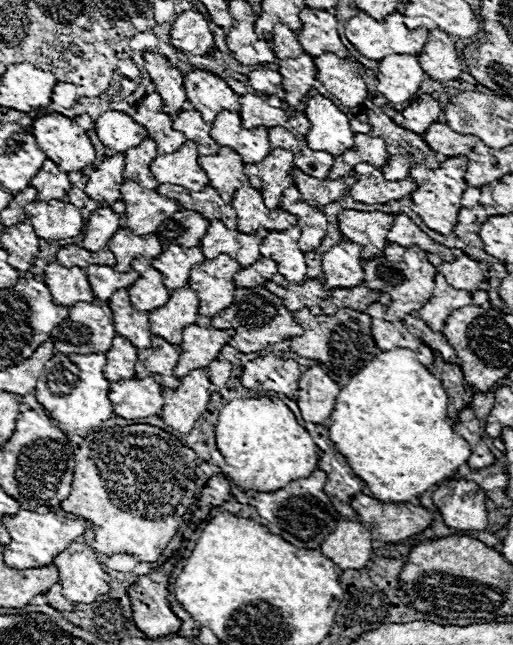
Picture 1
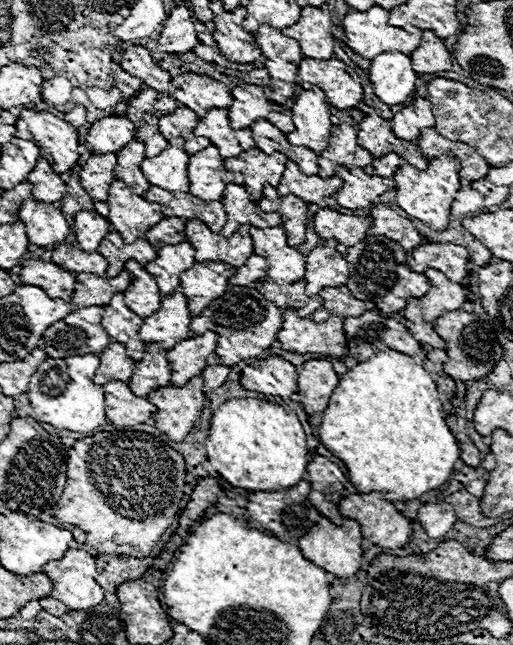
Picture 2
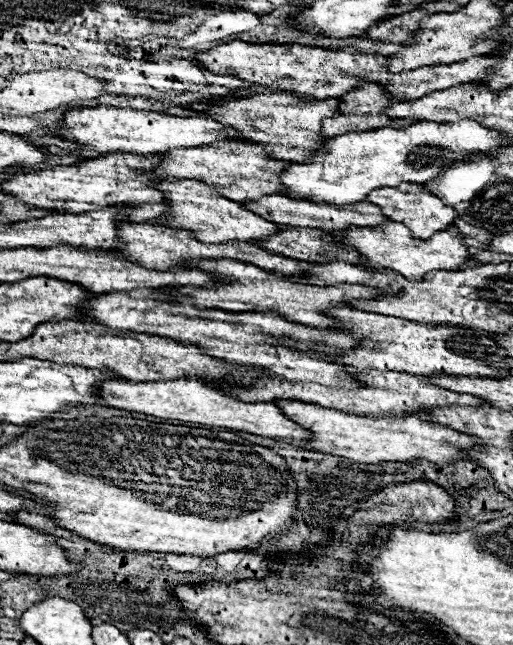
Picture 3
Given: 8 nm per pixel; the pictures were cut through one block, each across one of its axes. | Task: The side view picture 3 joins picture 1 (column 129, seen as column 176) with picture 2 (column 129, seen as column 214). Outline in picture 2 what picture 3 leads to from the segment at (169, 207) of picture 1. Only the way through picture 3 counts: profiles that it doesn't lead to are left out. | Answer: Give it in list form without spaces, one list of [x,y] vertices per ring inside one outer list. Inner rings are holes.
[[[122,180],[112,182],[106,204],[110,210],[108,220],[120,232],[126,244],[144,238],[144,232],[148,232],[148,228],[164,218],[160,212],[160,204],[146,202],[142,196],[132,194]]]

